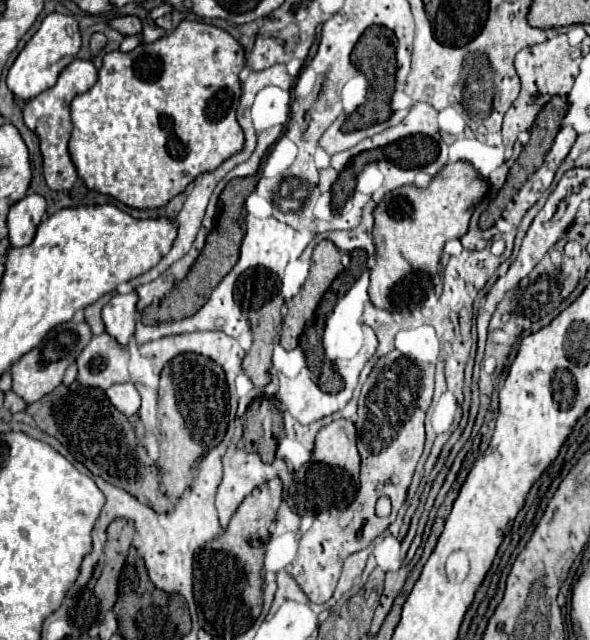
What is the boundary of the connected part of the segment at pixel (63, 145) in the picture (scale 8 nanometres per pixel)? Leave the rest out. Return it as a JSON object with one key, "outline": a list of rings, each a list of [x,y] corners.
{"outline":[[[75,59],[67,69],[59,75],[59,81],[55,87],[43,91],[35,99],[27,101],[23,107],[25,115],[25,125],[39,137],[41,141],[41,153],[43,153],[43,173],[49,189],[53,191],[65,191],[71,189],[77,181],[77,169],[69,157],[67,143],[69,143],[69,133],[71,133],[71,117],[69,117],[69,105],[75,95],[89,91],[95,81],[97,81],[98,70],[89,60]]]}

